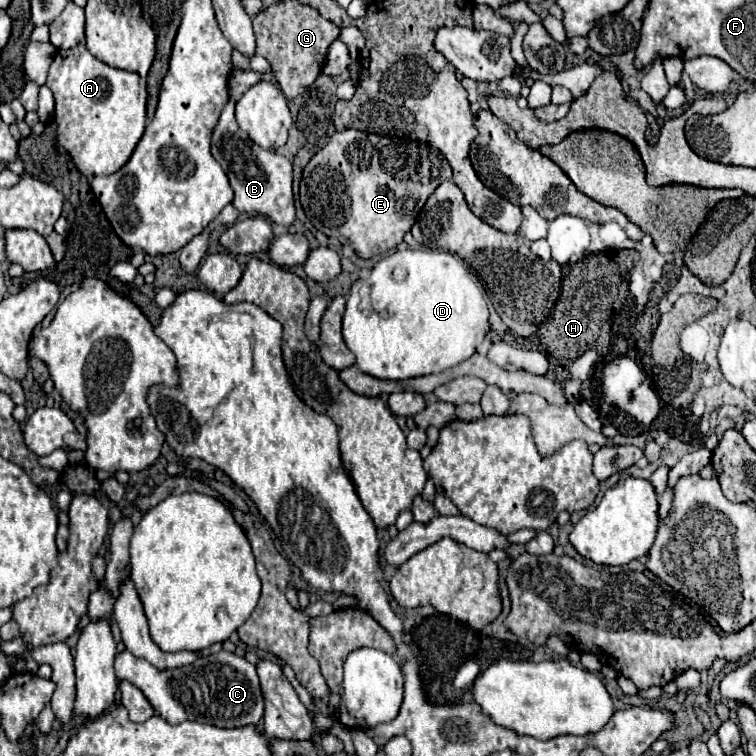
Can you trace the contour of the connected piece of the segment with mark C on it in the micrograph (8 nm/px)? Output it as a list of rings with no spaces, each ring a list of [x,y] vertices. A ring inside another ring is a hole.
[[[128,650],[116,656],[114,668],[118,680],[128,680],[134,686],[138,686],[150,700],[154,710],[170,724],[180,724],[184,720],[210,724],[212,720],[216,720],[220,728],[230,728],[230,724],[232,728],[240,728],[250,724],[256,726],[264,714],[264,702],[260,694],[256,668],[246,658],[238,658],[224,650],[208,658],[208,678],[206,668],[200,668],[198,664],[174,670],[156,670],[152,664],[148,664],[142,658],[136,658]],[[196,674],[198,674],[198,686],[196,686]],[[204,690],[208,692],[208,696],[204,696]]]

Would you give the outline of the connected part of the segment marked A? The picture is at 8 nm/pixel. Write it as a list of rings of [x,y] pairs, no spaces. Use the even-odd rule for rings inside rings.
[[[78,44],[68,50],[58,50],[50,66],[46,86],[52,90],[56,100],[56,112],[54,112],[54,122],[58,124],[56,142],[70,154],[80,174],[84,176],[114,174],[130,160],[146,128],[147,92],[146,84],[144,87],[142,85],[144,86],[136,72],[118,70],[100,62],[96,56],[88,52],[84,44]]]

